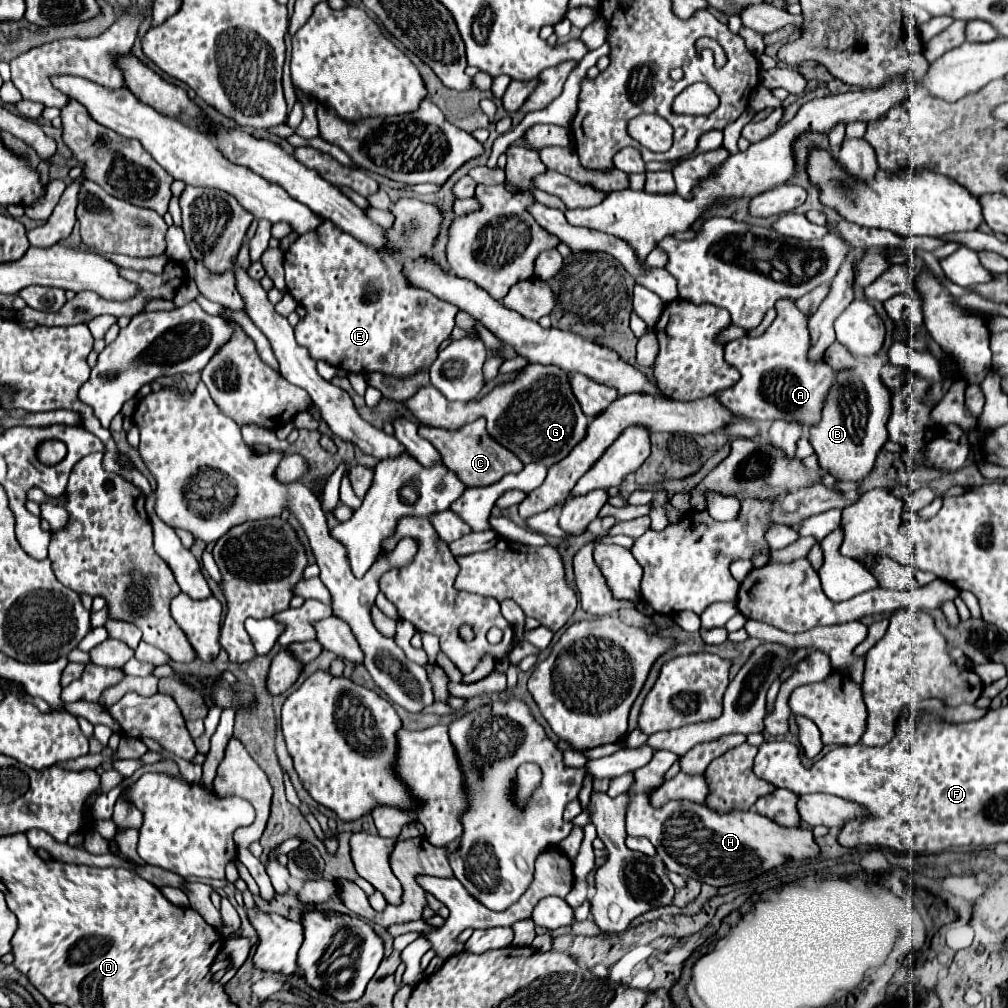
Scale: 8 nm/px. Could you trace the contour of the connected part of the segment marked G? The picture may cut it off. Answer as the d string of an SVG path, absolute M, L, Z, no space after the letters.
M528 364L516 380L496 386L482 400L472 402L448 402L434 386L422 386L414 396L406 402L406 408L412 412L416 420L426 426L436 428L460 428L466 422L472 422L480 416L488 420L488 432L510 452L514 452L524 464L536 462L552 466L568 456L570 448L584 438L588 418L580 410L570 384L568 372L556 366Z

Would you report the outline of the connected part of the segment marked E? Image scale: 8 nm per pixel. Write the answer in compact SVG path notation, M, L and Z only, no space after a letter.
M324 220L318 232L306 232L284 254L286 288L294 300L306 310L306 316L294 326L296 342L308 348L314 360L324 360L334 368L346 372L370 374L380 372L394 378L406 378L418 374L418 370L430 366L438 356L440 344L450 338L454 328L456 306L436 298L434 294L414 288L402 276L402 260L376 252L354 236L338 230L330 220Z

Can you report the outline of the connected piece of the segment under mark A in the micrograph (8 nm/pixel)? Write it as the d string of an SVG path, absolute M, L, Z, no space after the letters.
M778 300L776 308L776 320L770 324L770 328L760 338L738 338L724 346L724 358L728 364L732 364L740 372L740 380L722 390L714 392L714 398L722 400L730 412L738 412L738 416L748 420L790 420L798 422L804 428L804 434L808 434L808 428L818 424L822 414L822 402L826 402L826 392L834 386L834 368L826 364L826 360L810 360L810 330L808 330L808 314L802 314L794 300Z

